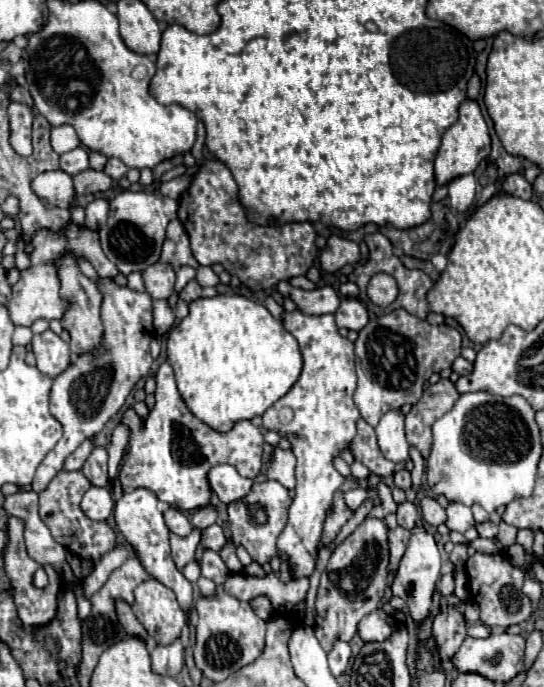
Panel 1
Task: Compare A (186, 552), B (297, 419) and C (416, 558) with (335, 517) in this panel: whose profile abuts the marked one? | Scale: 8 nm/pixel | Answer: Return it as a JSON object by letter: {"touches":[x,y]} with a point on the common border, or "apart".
{"A":"apart","B":{"touches":[323,528]},"C":"apart"}

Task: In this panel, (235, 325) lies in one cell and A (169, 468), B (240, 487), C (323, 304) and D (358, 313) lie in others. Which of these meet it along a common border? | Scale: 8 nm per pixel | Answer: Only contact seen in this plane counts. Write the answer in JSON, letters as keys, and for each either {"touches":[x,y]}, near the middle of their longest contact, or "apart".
{"A":{"touches":[193,413]},"B":"apart","C":"apart","D":"apart"}

